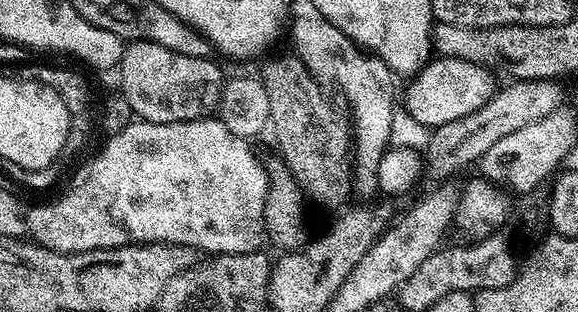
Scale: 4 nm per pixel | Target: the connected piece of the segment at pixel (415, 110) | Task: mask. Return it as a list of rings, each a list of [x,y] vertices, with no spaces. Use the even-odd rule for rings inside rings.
[[[434,57],[425,63],[425,67],[410,81],[413,83],[406,90],[404,87],[405,110],[419,125],[428,128],[459,120],[475,112],[475,108],[483,108],[483,104],[487,104],[487,100],[493,97],[495,85],[492,76],[486,67],[476,66],[467,60]]]

